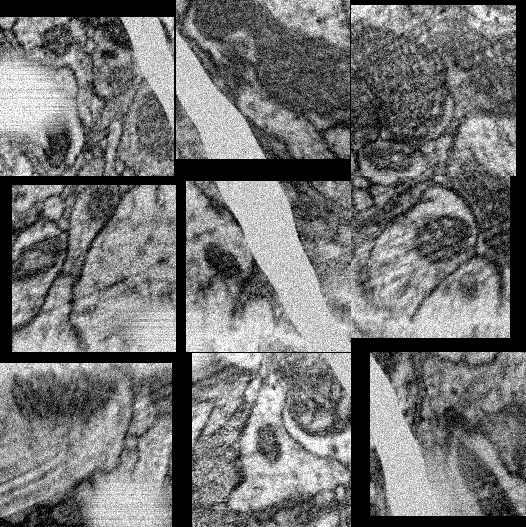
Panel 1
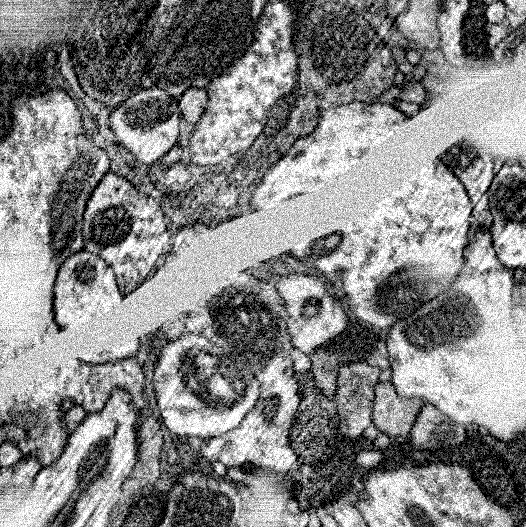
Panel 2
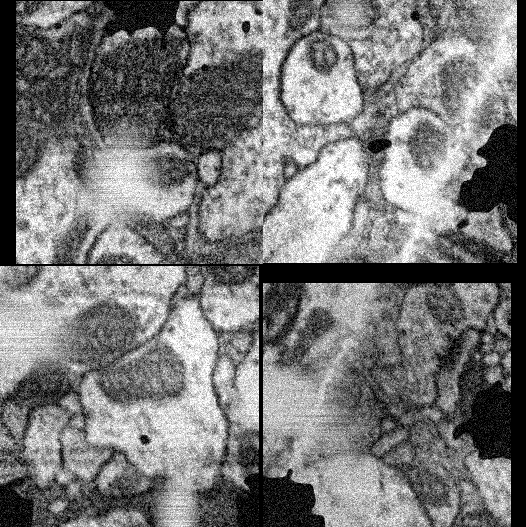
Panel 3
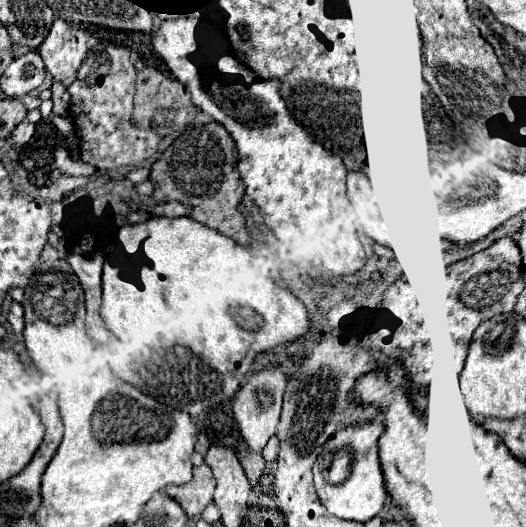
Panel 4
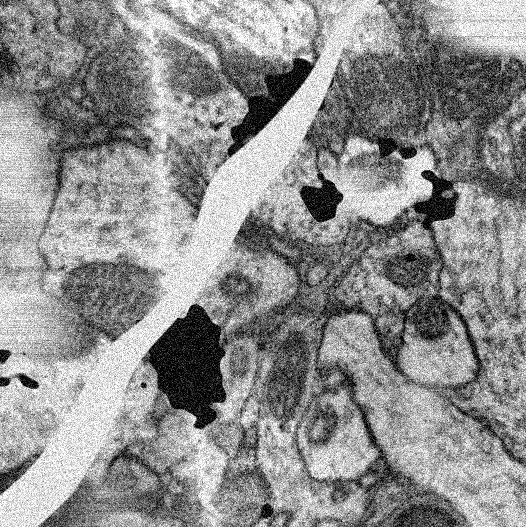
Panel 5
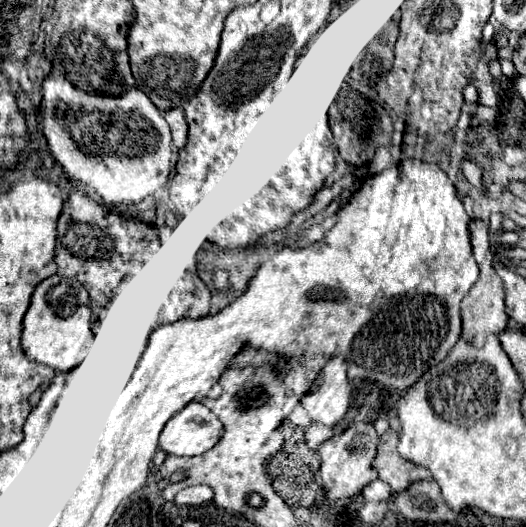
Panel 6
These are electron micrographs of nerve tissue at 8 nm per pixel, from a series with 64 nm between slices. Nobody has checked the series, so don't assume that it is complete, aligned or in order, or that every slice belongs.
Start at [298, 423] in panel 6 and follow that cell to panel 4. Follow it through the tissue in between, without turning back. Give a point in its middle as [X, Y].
[271, 452]

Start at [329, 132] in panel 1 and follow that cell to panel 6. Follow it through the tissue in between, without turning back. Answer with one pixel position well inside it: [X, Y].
[175, 118]

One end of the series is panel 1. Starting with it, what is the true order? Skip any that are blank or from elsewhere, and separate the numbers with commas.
1, 2, 3, 4, 5, 6

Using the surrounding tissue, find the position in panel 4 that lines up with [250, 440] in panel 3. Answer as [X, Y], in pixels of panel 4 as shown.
[22, 493]

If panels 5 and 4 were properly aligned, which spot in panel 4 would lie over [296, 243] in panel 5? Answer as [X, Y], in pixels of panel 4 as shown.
[310, 273]

